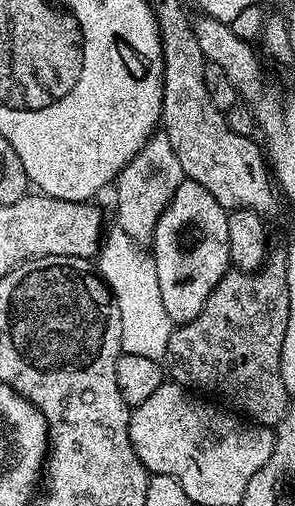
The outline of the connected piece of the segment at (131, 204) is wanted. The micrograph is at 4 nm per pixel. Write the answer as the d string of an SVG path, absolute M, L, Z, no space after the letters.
M156 133L148 139L140 151L121 169L121 173L115 177L113 190L115 190L115 219L118 230L125 232L134 243L146 244L155 234L155 226L161 217L161 213L169 205L173 193L177 191L177 185L184 181L181 161L177 161L177 153L173 153L173 145L169 145L169 137L162 133Z

